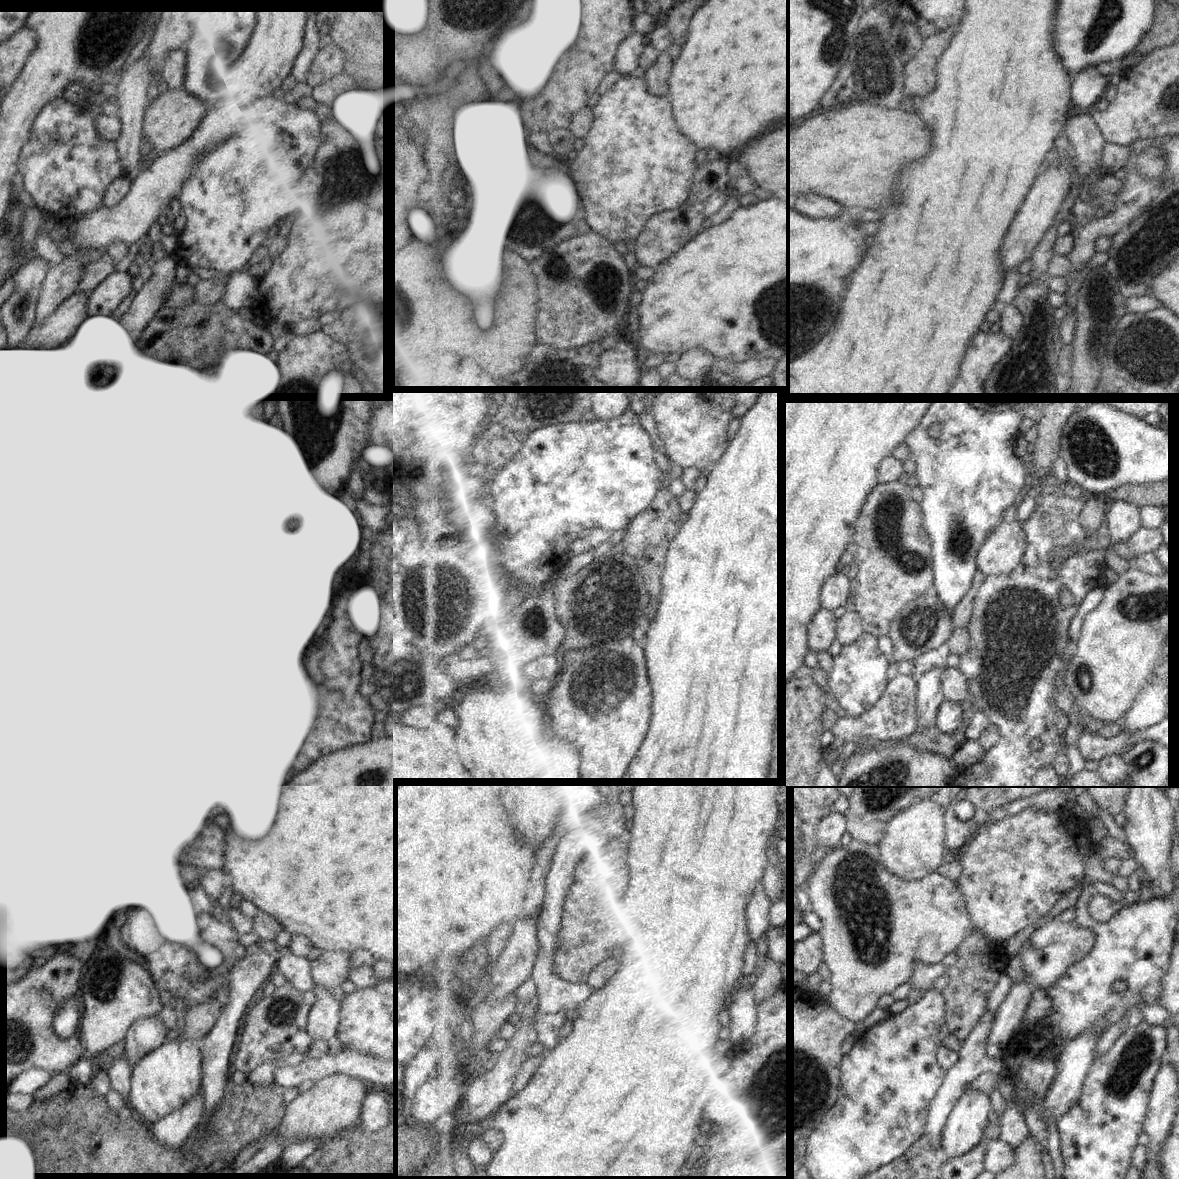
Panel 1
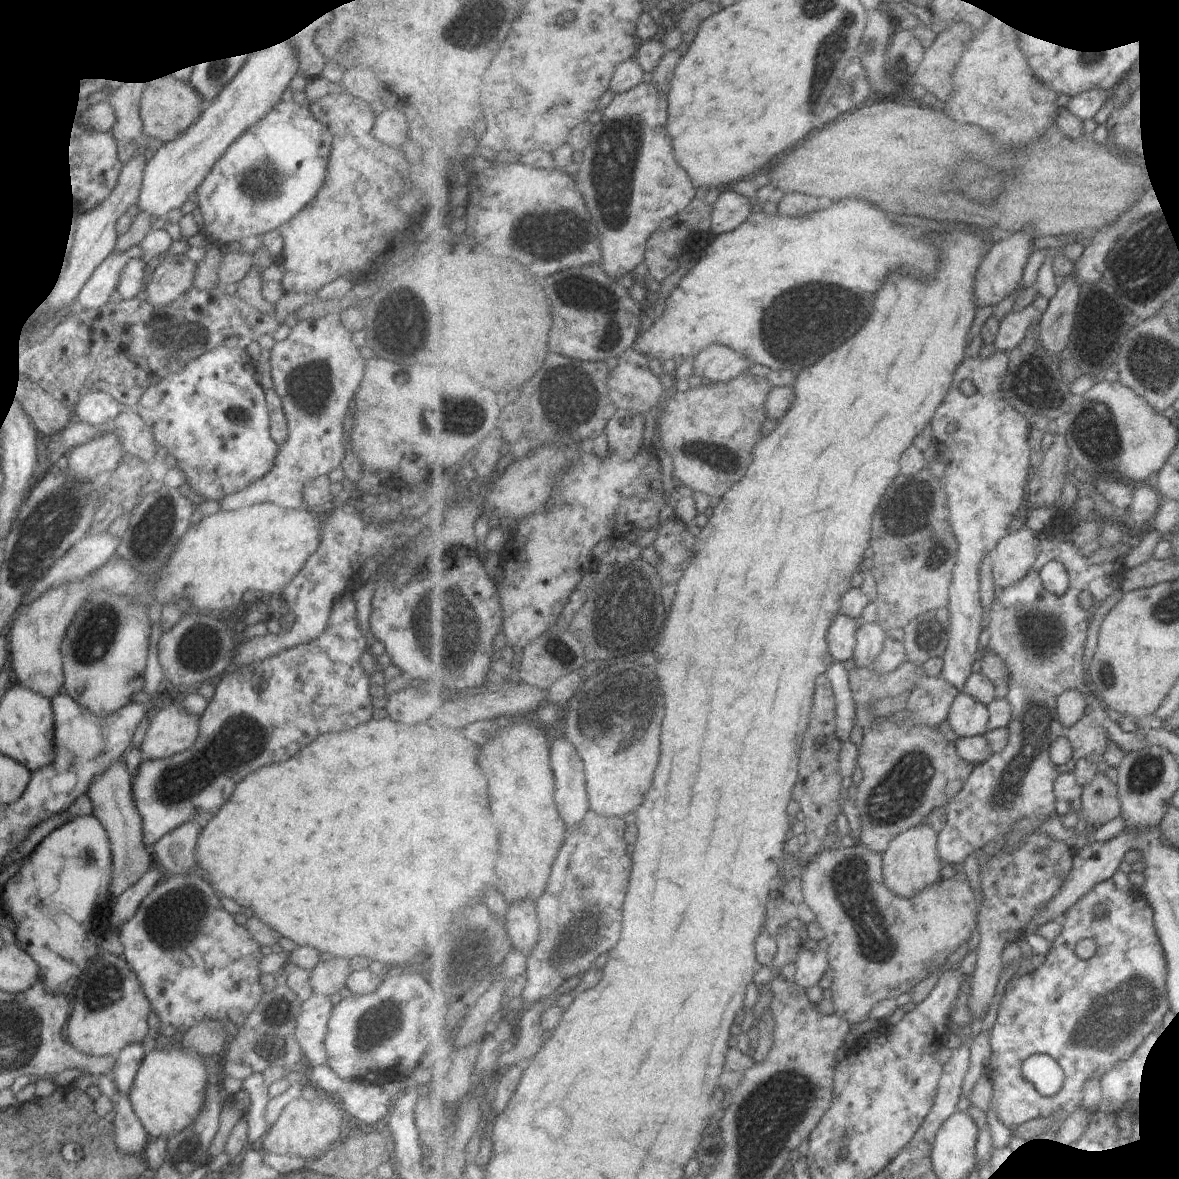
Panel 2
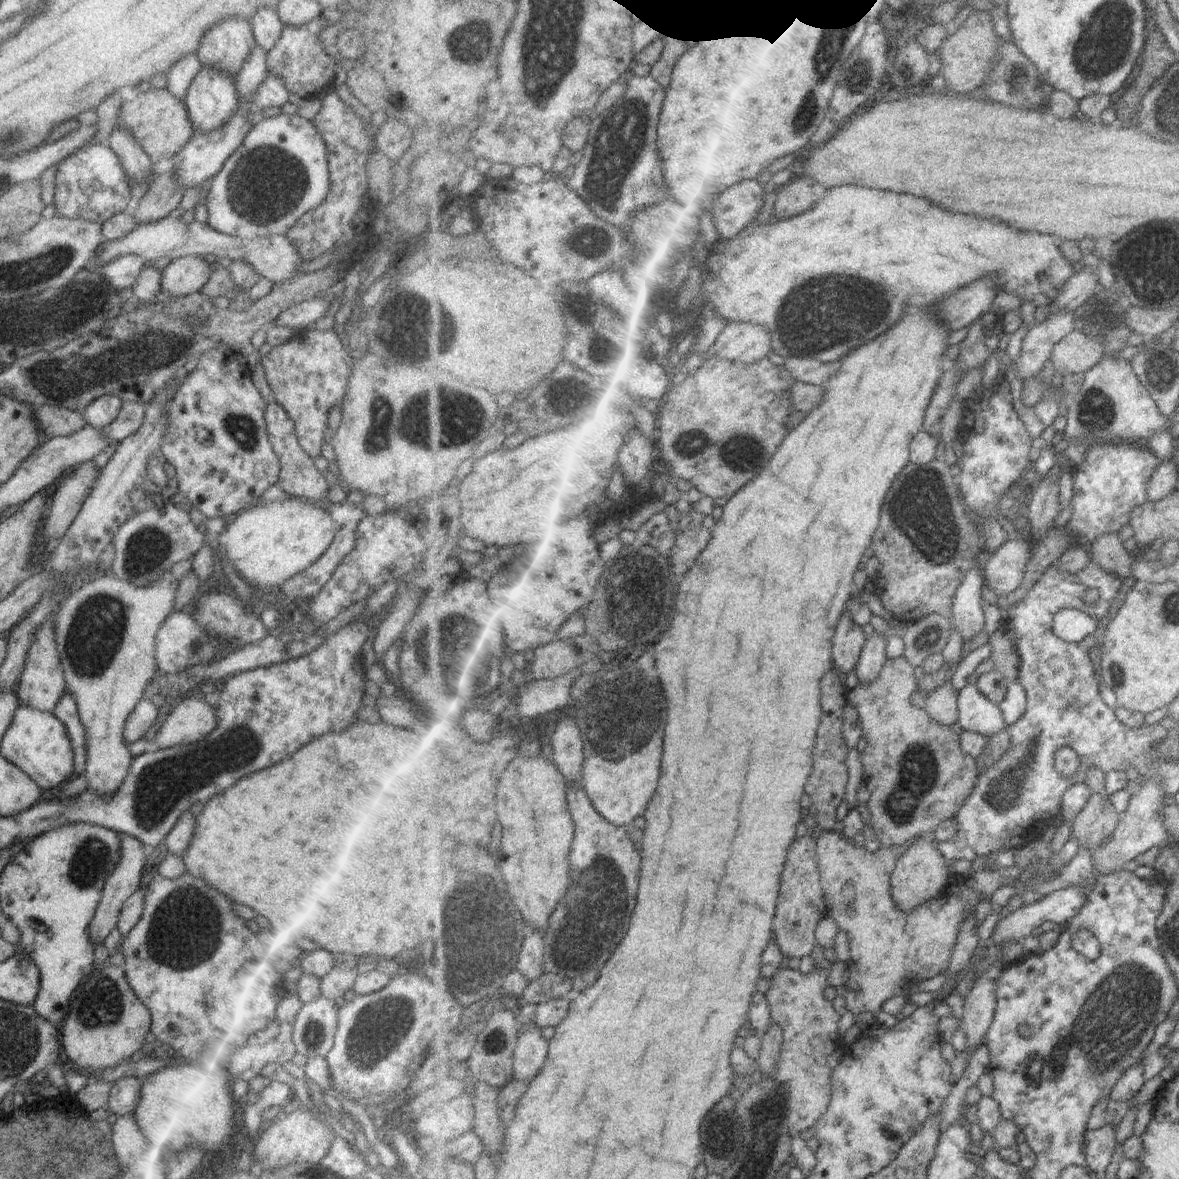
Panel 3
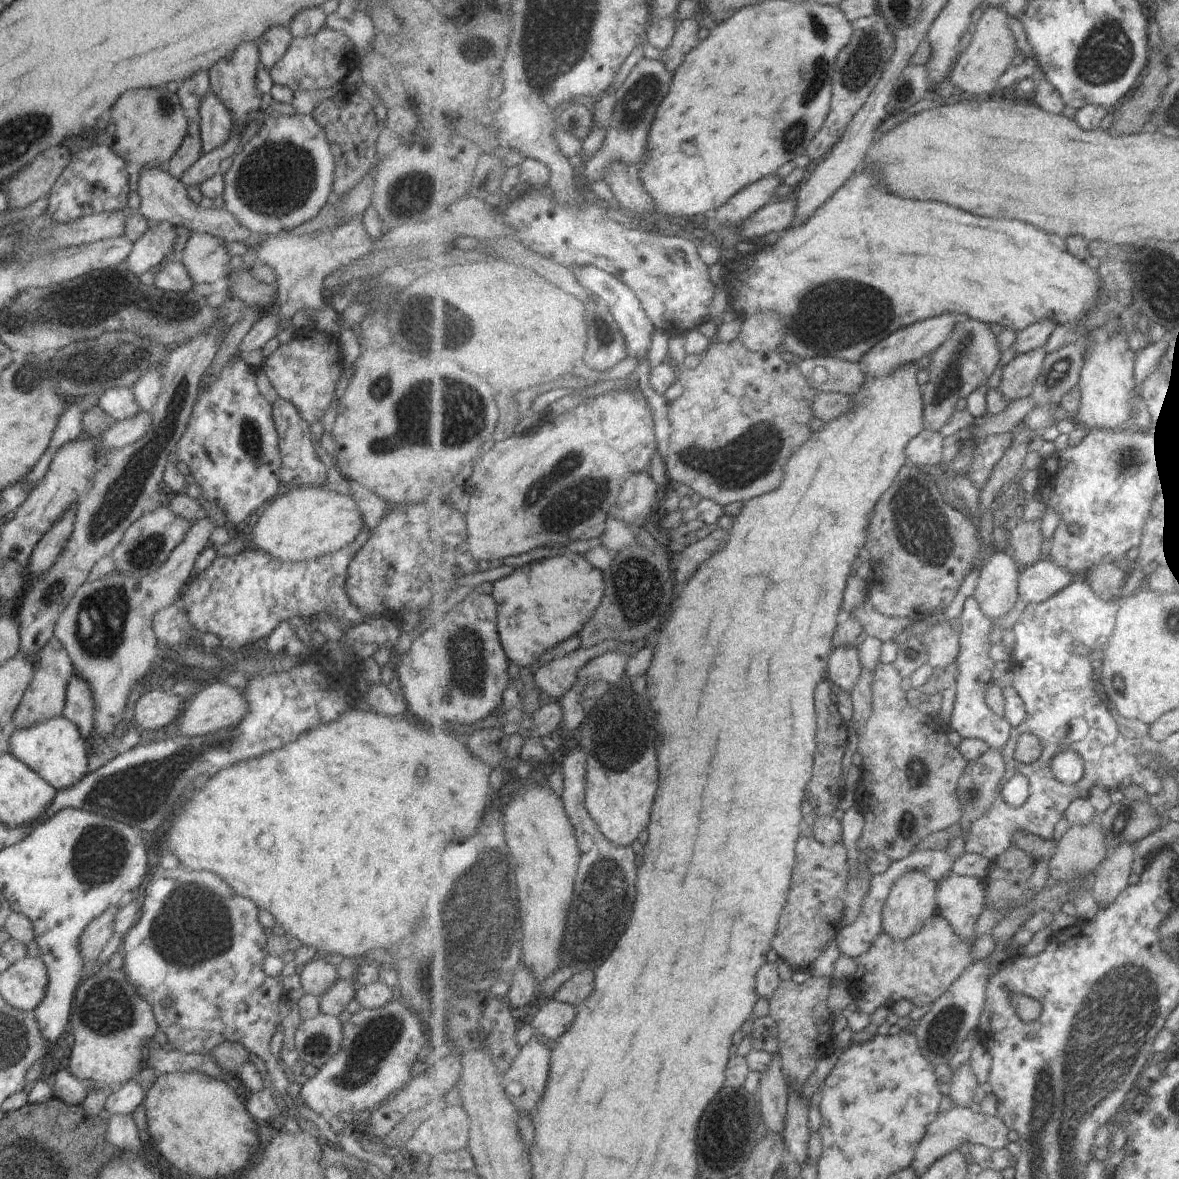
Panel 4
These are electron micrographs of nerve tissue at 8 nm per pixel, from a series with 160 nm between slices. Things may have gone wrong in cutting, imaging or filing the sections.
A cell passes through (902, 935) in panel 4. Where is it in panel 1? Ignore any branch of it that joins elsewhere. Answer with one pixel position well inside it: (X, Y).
(914, 846)

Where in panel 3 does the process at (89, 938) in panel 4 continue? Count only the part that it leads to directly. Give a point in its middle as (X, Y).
(125, 879)

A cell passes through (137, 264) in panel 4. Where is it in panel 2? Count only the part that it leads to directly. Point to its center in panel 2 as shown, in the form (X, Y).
(101, 285)

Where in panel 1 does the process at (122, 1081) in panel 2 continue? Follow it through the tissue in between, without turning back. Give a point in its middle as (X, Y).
(145, 1035)

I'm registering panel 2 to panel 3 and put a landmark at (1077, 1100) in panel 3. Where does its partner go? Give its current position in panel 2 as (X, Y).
(1074, 1105)

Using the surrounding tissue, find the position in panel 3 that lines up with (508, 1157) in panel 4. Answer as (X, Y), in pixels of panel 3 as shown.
(511, 1152)

